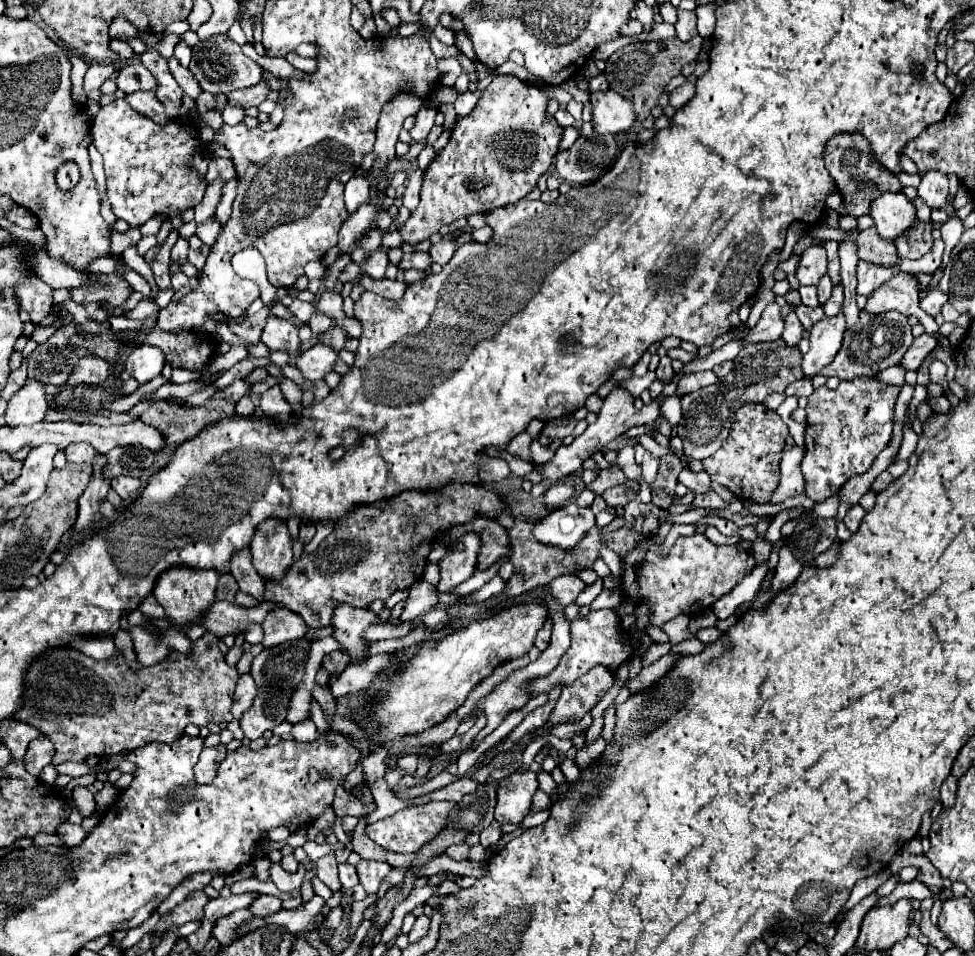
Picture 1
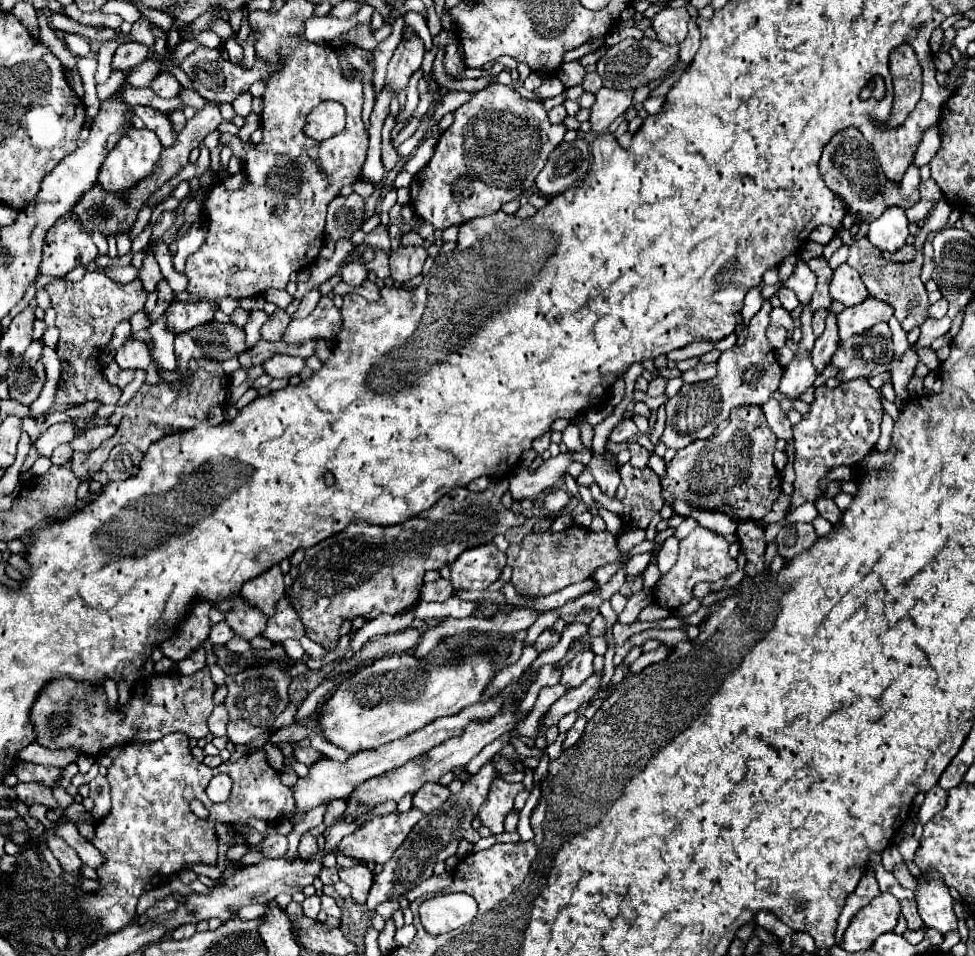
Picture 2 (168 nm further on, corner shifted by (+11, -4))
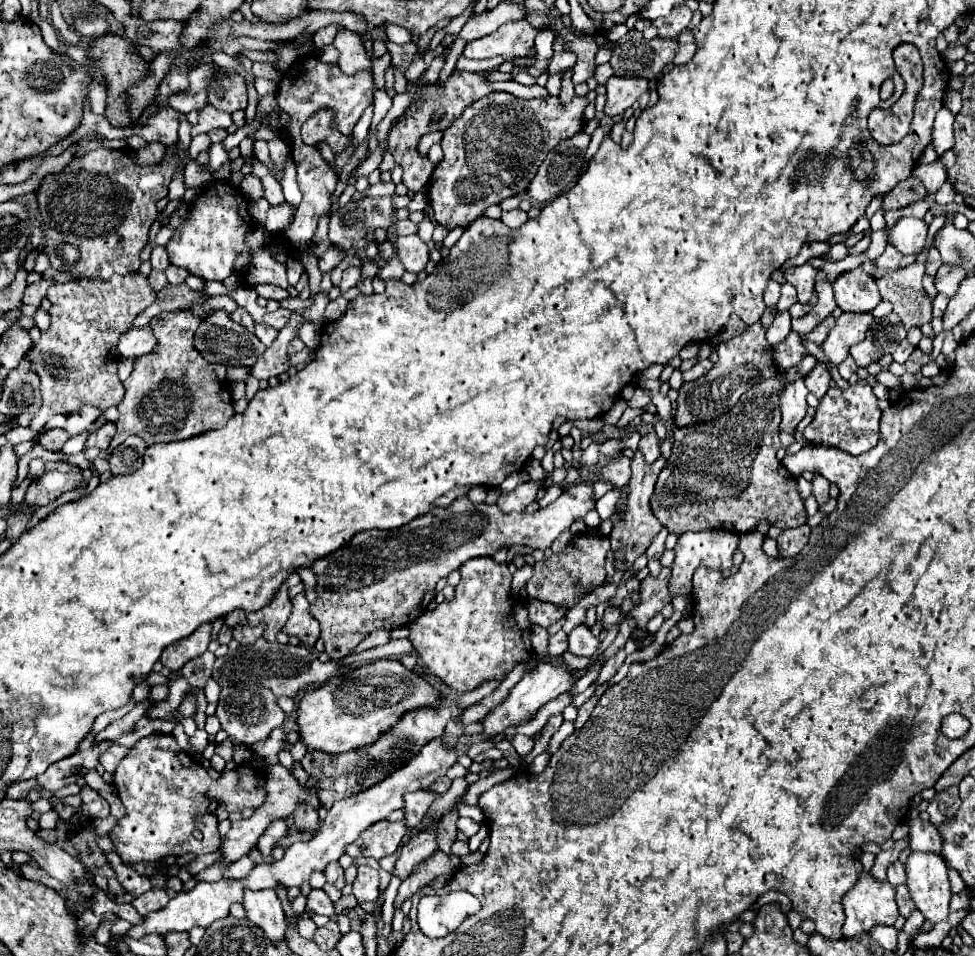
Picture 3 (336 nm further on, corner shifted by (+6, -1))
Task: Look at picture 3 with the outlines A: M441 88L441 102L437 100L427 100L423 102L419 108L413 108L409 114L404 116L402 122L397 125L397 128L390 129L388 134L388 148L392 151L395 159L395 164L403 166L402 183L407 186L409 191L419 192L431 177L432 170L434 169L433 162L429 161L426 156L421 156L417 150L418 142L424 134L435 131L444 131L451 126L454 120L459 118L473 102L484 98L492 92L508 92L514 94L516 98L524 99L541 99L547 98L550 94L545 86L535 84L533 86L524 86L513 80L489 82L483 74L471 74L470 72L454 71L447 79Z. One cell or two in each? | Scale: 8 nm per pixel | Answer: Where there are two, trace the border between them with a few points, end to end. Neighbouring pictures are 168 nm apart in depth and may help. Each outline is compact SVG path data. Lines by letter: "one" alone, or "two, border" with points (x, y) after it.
A: one

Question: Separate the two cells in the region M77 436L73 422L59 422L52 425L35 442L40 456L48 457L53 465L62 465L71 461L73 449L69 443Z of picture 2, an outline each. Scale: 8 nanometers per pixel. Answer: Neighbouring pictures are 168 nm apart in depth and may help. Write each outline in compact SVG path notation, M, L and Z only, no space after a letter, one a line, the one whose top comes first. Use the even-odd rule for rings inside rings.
M59 422L42 433L34 445L40 456L49 458L56 447L71 443L75 436L77 436L77 430L73 422Z
M64 443L56 447L56 449L54 449L49 459L50 461L52 461L53 465L62 465L66 463L66 461L71 461L72 455L73 455L72 447L70 447L69 443Z

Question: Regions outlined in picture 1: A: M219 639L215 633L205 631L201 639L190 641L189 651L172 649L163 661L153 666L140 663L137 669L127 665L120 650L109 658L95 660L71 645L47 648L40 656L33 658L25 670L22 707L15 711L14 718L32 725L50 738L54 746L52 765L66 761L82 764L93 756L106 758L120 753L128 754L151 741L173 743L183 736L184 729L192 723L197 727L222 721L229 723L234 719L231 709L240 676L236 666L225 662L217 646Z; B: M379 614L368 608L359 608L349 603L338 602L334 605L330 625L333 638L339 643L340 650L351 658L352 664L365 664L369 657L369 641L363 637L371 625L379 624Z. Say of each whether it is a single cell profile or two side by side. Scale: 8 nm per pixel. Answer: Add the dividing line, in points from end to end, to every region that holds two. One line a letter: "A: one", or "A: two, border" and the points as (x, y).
A: one
B: one

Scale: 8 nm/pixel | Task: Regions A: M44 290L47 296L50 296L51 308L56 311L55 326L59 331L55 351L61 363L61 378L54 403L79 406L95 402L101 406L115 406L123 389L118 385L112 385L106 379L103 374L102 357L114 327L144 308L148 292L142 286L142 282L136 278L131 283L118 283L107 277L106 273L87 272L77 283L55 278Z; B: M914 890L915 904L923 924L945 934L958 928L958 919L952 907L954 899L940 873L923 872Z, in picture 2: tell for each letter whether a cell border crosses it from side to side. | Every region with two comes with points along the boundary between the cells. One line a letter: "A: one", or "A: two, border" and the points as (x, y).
A: one
B: one

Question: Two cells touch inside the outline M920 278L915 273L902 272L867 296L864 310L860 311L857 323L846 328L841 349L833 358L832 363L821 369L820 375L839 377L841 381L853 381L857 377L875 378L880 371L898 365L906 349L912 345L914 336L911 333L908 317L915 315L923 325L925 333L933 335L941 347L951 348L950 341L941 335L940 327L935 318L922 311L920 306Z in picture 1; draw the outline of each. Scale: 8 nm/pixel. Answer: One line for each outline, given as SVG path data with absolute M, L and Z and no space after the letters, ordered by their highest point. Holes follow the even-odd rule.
M902 272L887 281L885 285L877 289L877 292L867 296L864 310L868 314L876 315L886 311L898 311L906 315L915 315L923 325L925 333L933 335L941 347L951 348L950 341L945 335L941 335L940 327L935 318L922 311L920 306L920 278L915 273Z
M861 310L857 323L846 328L841 349L832 363L821 369L820 375L839 377L841 381L853 381L857 377L875 378L880 371L900 363L914 339L911 330L907 316L898 311L872 315Z

